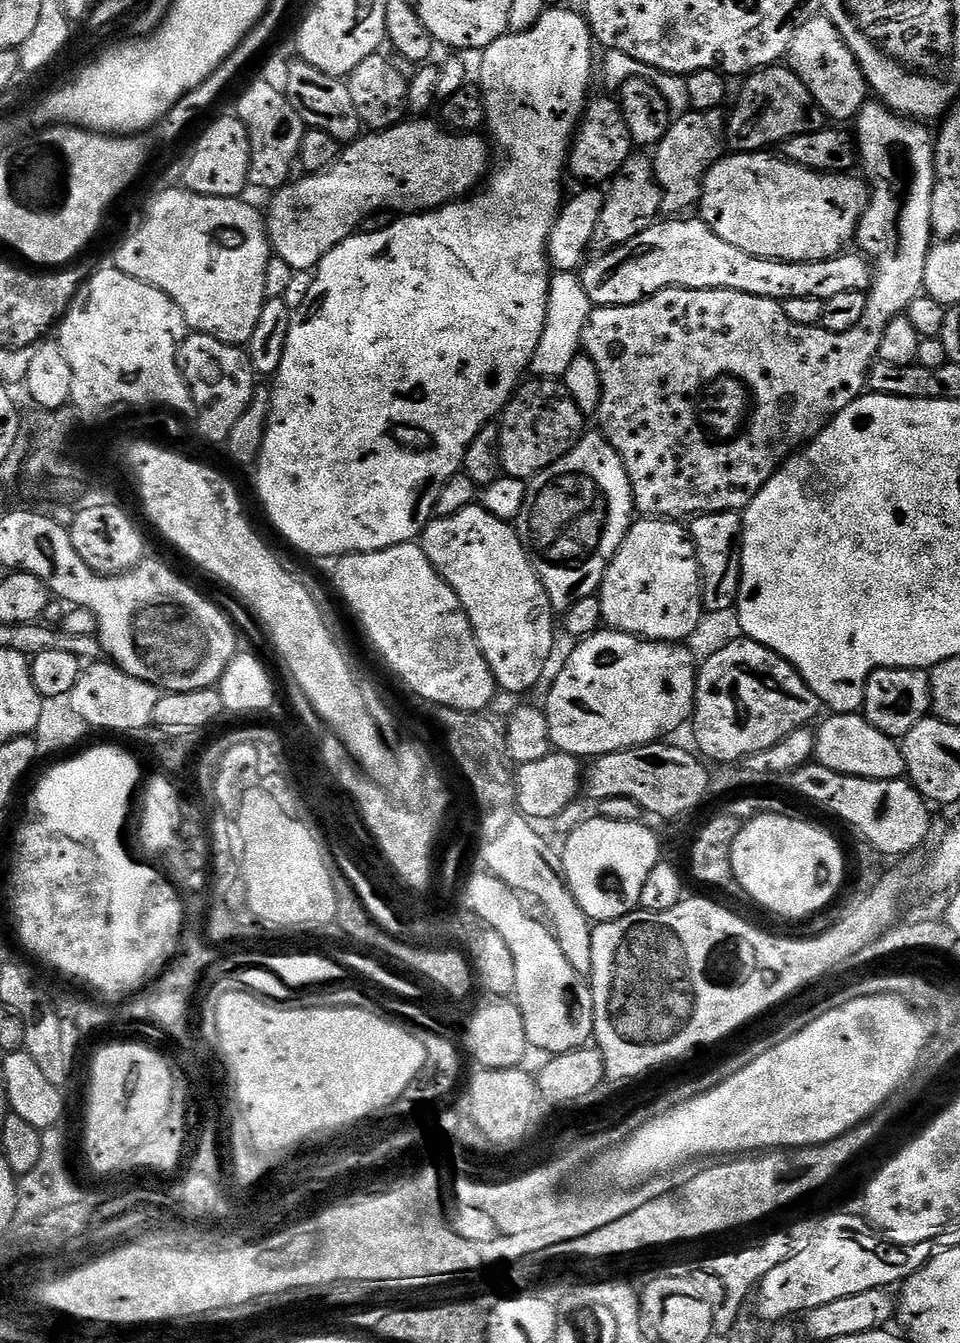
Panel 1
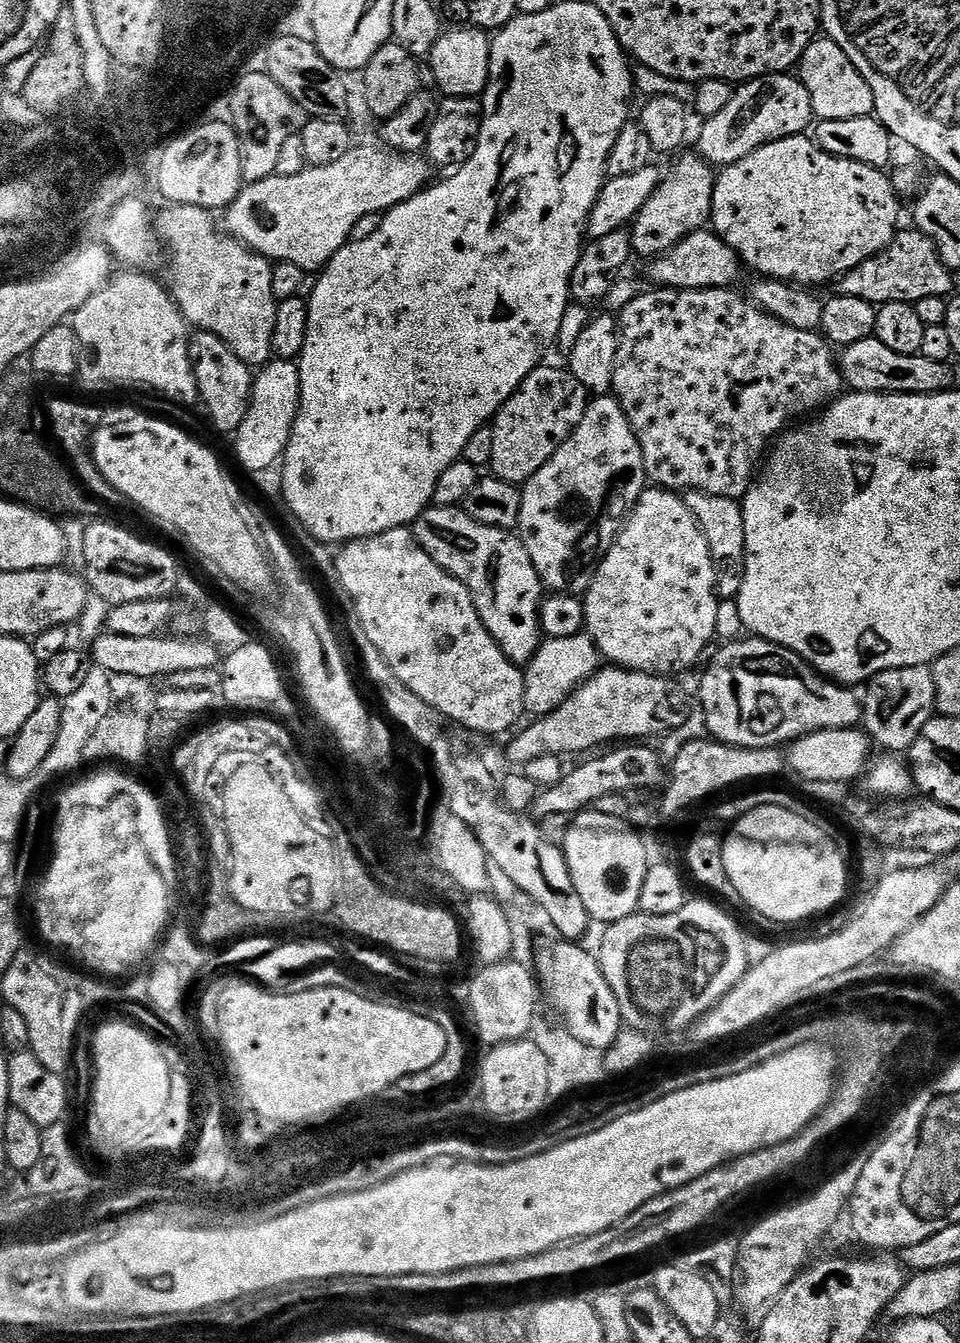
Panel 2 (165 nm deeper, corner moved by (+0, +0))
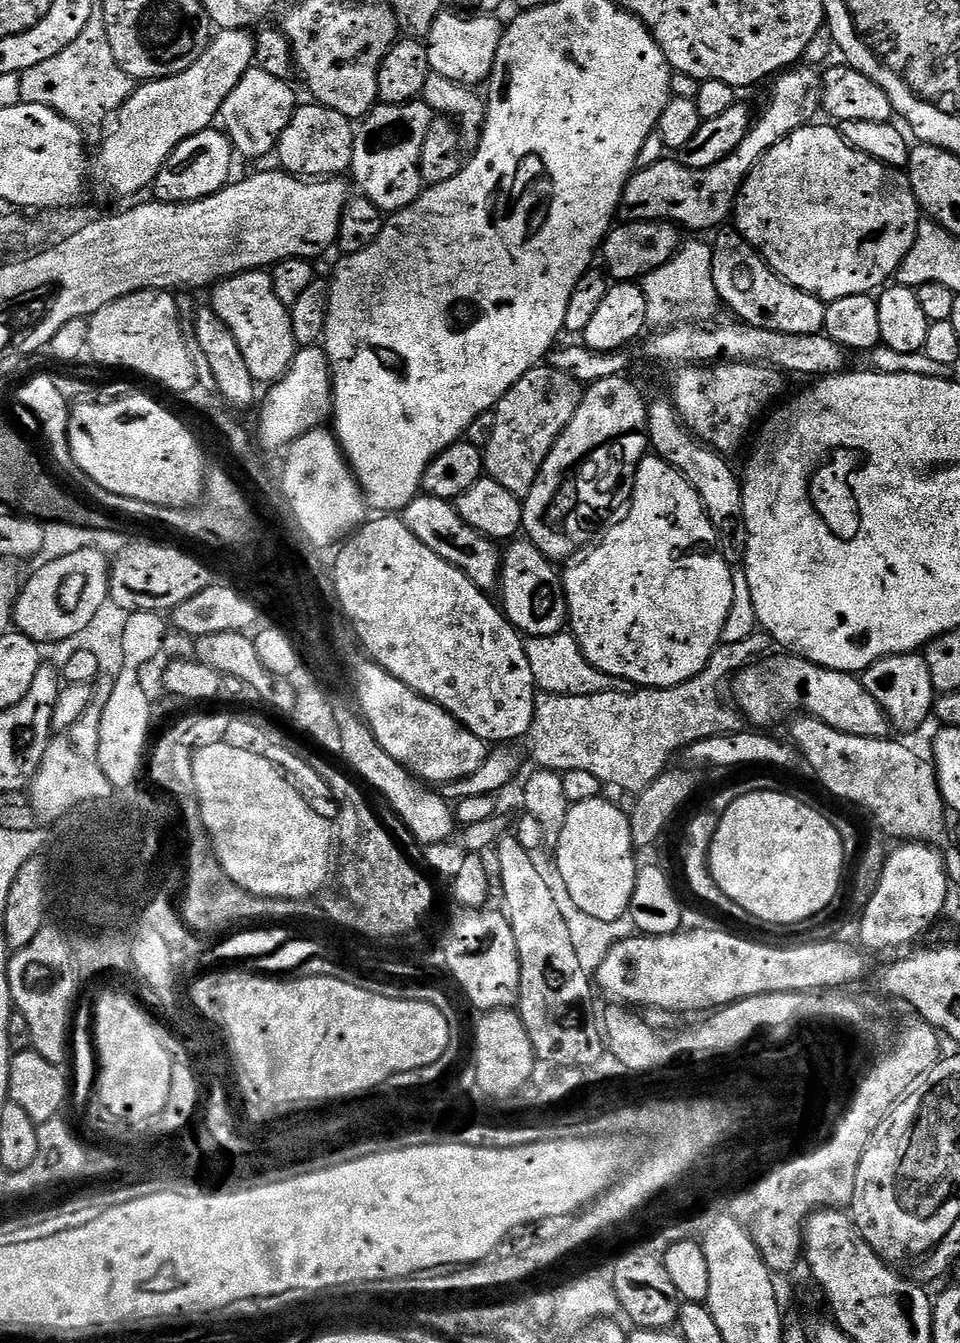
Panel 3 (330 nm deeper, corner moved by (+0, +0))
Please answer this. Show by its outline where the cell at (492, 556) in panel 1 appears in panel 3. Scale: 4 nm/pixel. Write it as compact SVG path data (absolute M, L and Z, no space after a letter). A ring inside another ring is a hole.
M415 496L402 513L404 525L434 554L446 558L456 568L463 570L474 582L474 586L485 590L497 587L500 579L500 565L502 563L502 552L487 536L481 536L464 519L456 513L455 507L447 500L439 500L433 496Z

